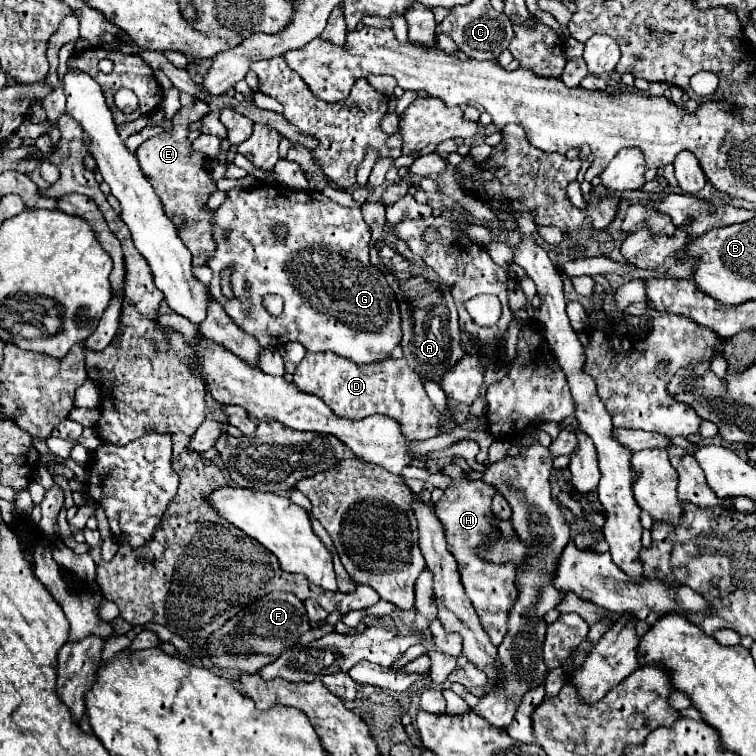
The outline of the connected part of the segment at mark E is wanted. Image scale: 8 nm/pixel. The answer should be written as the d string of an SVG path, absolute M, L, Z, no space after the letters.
M195 98L193 106L185 106L173 116L173 132L171 134L165 134L165 132L157 134L157 136L145 140L137 150L137 160L139 160L143 174L155 188L157 196L161 198L165 212L173 220L183 244L193 254L193 266L207 264L207 260L211 258L211 252L215 250L215 242L211 238L213 212L207 212L203 208L203 204L207 202L207 196L211 192L215 192L217 188L215 188L215 182L209 178L209 172L203 166L205 156L193 154L189 150L191 142L187 140L187 134L189 134L187 126L195 120L201 120L207 112L209 112L209 106Z

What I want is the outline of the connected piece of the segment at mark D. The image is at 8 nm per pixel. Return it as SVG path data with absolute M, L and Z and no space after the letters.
M307 352L293 374L293 384L301 392L319 396L339 418L363 420L373 414L389 416L401 424L401 434L407 440L429 440L445 432L443 414L433 406L423 390L421 378L403 358L359 366L333 352Z

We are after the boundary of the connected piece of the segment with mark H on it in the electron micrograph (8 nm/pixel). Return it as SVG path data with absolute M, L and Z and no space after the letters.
M449 464L441 470L443 474L451 476L453 486L449 486L441 500L435 504L435 514L443 524L445 536L447 536L447 546L449 552L455 556L457 564L459 564L459 574L461 574L461 584L479 616L479 622L483 626L483 630L489 634L491 642L495 646L499 646L503 642L503 636L507 634L507 612L511 612L511 604L515 604L515 596L517 596L517 588L515 588L515 564L505 564L505 566L497 566L497 564L489 564L483 562L477 556L477 546L487 540L489 536L495 536L497 530L491 524L493 514L491 514L491 498L497 492L495 488L491 488L489 484L485 484L483 480L467 480L465 472L455 466Z

